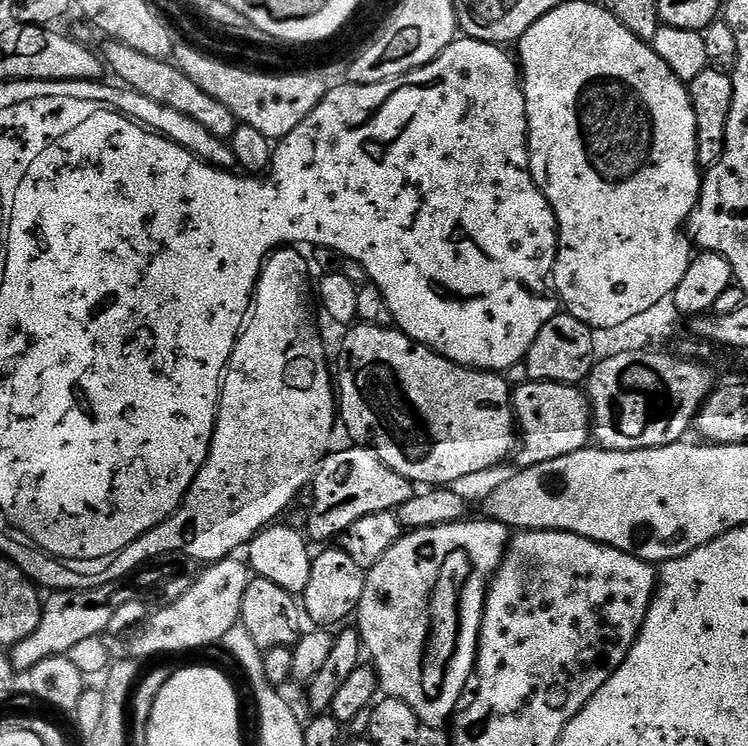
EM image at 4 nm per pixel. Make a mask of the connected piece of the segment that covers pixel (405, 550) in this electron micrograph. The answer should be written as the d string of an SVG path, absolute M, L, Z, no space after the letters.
M465 518L456 524L443 524L433 528L405 531L404 537L398 542L394 542L394 546L390 546L390 550L386 550L382 562L378 562L378 566L367 569L360 607L354 616L354 620L357 620L355 623L358 625L363 647L366 649L367 655L368 652L372 655L371 663L375 667L376 675L380 677L380 692L385 697L406 702L406 706L410 706L416 711L420 723L425 729L440 728L448 719L449 723L461 707L460 699L464 696L464 687L467 686L468 679L473 679L476 670L476 657L480 650L480 631L484 622L484 604L488 601L488 590L492 583L492 577L504 563L504 555L510 543L510 530L502 522L487 518L472 519Z

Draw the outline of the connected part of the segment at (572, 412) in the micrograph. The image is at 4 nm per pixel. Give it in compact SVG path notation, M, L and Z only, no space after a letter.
M531 382L515 389L512 407L516 414L519 440L514 460L520 468L538 466L589 447L592 410L587 395L579 387Z

